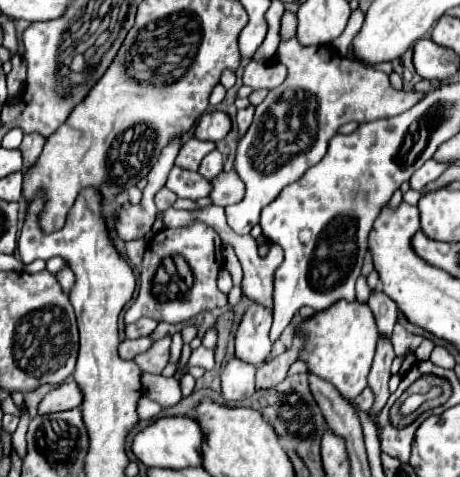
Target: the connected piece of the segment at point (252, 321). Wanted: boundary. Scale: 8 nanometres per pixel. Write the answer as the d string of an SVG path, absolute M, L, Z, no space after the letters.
M252 305L242 323L238 325L236 331L236 357L252 363L252 365L260 365L270 357L270 331L272 325L272 311L262 307L262 305Z

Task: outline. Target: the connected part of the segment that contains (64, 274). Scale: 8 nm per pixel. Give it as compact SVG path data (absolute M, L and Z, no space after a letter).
M62 269L60 273L56 273L56 279L58 279L62 291L64 291L66 295L70 295L70 291L72 291L72 287L74 287L74 273L72 273L70 269Z

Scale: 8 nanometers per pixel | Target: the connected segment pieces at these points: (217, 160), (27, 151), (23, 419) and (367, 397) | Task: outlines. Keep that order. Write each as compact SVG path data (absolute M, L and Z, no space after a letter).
M214 149L202 159L198 173L202 173L206 179L214 179L220 171L222 171L222 155L220 155L218 149Z
M28 133L28 135L24 135L24 141L22 141L22 145L20 145L20 149L22 149L22 153L26 155L26 167L24 167L24 171L36 161L36 157L42 153L42 147L44 147L44 135L40 135L40 133Z
M26 410L20 417L18 429L12 433L12 449L18 453L20 459L24 459L26 453L28 453L28 449L26 449L26 431L28 431L28 423L30 423L30 417Z
M366 387L366 389L354 399L354 403L358 405L358 409L362 409L362 411L370 411L372 405L374 405L374 391L372 391L370 387Z

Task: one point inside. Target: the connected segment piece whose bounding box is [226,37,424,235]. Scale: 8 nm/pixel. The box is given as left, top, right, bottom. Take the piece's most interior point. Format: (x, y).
(323, 91)

